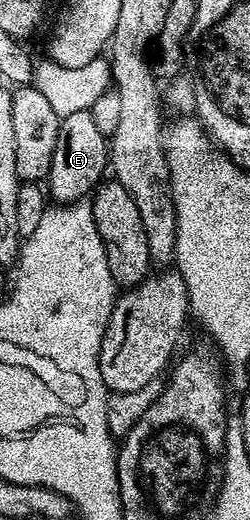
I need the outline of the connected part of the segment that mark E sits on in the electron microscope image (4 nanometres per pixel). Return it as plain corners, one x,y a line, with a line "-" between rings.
83,109
74,111
74,115
66,115
60,122
58,143
54,147
54,159
46,178
51,200
56,203
83,202
101,184
109,165
110,141
102,131
98,131
92,112

